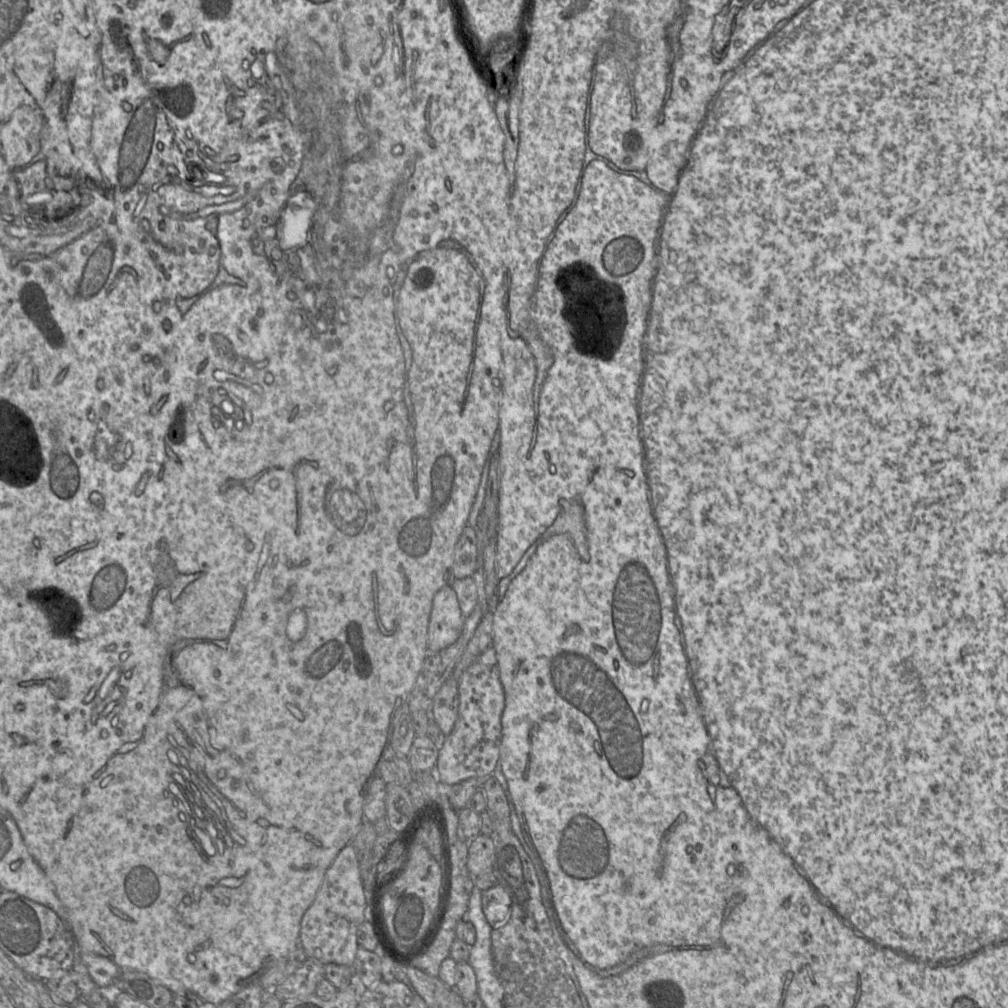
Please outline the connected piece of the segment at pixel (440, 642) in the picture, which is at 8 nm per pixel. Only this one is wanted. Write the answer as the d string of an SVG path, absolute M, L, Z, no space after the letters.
M443 585L434 595L428 619L427 651L439 652L460 636L464 615L457 594L450 585Z

